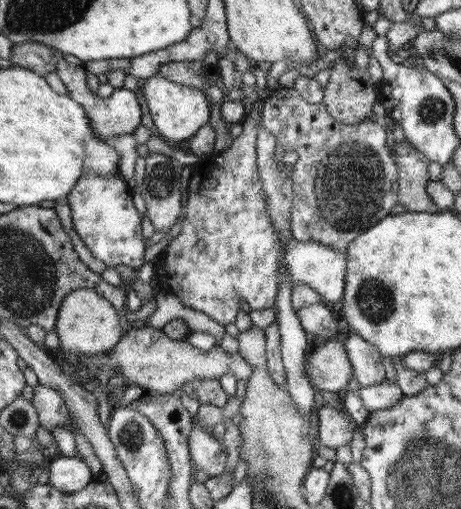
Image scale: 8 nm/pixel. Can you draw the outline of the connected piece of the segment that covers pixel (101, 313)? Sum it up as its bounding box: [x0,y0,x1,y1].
[54,288,125,356]

